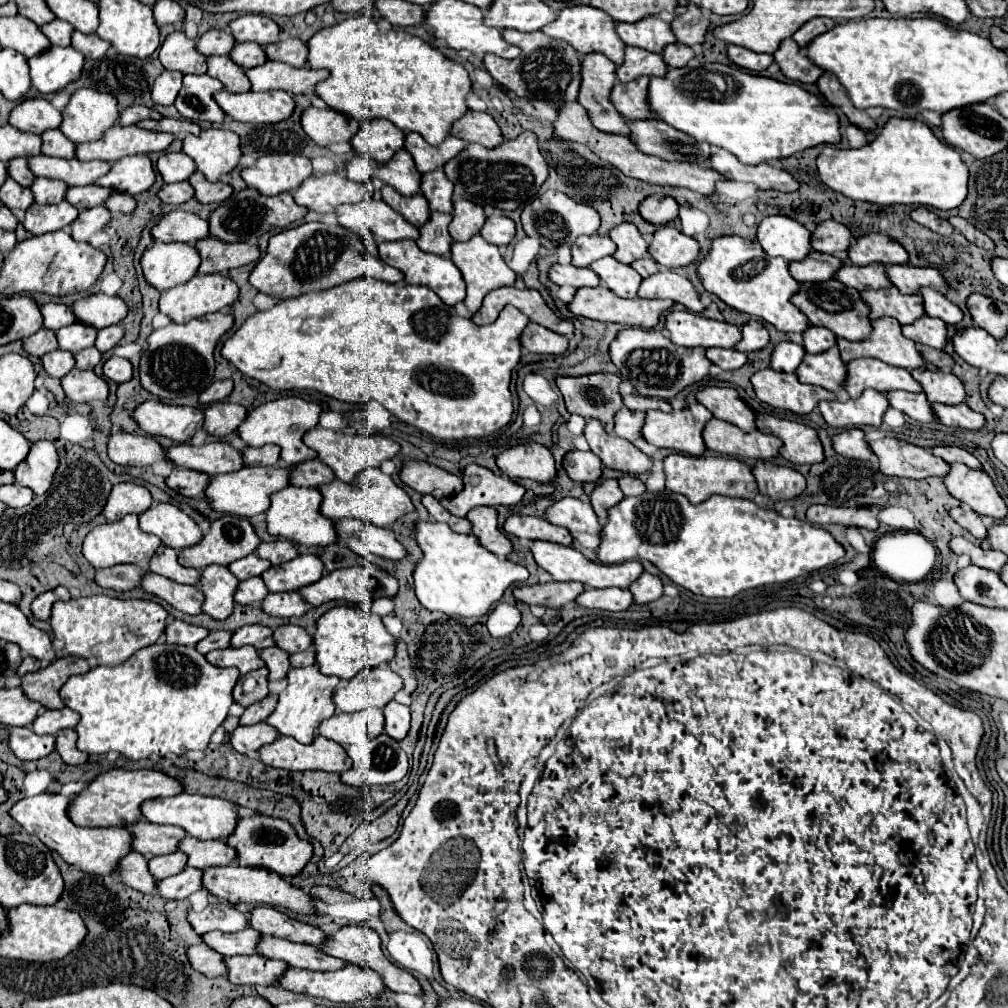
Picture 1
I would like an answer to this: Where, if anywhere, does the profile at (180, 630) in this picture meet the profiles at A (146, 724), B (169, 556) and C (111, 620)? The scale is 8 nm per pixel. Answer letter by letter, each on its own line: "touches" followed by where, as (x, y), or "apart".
A: touches (177, 643)
B: apart
C: touches (164, 628)

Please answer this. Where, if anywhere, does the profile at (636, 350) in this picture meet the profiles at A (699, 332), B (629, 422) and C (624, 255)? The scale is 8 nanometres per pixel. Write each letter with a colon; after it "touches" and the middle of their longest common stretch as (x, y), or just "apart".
A: touches (681, 345)
B: apart
C: apart

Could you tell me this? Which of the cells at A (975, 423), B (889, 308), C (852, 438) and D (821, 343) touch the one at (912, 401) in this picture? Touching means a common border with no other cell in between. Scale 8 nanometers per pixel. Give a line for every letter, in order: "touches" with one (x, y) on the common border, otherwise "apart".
A: touches (935, 413)
B: apart
C: apart
D: apart

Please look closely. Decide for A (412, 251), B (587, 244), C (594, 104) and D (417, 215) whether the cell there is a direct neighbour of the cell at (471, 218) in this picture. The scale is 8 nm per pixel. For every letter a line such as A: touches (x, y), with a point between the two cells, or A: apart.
A: apart
B: apart
C: apart
D: apart

